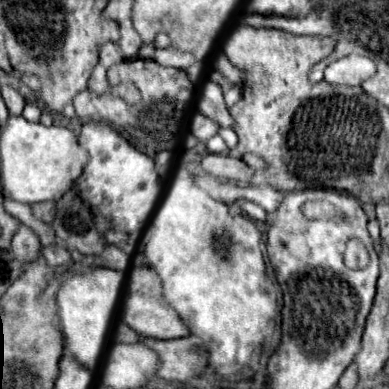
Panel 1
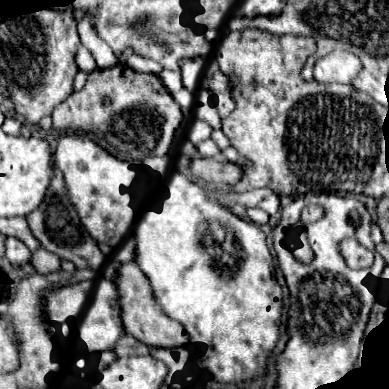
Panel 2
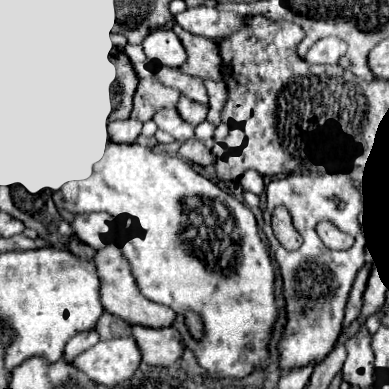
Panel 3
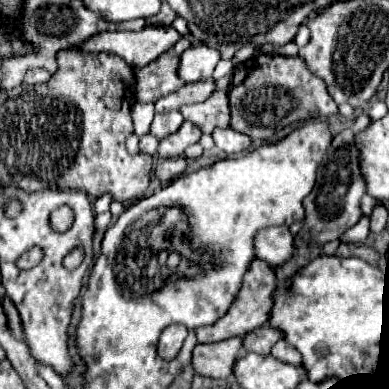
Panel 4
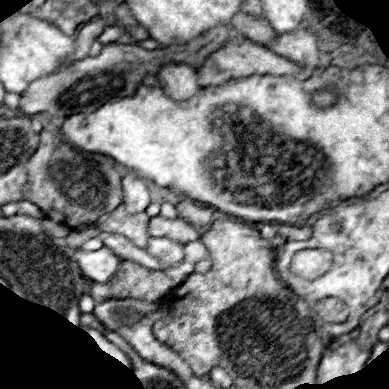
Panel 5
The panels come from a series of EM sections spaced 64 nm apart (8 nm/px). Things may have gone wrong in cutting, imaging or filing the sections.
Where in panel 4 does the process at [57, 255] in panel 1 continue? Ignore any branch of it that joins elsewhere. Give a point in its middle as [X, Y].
[360, 231]

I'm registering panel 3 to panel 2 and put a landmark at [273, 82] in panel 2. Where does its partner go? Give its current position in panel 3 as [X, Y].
[266, 65]

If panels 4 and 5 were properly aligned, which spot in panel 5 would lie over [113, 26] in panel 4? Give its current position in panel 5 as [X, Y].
[132, 354]

